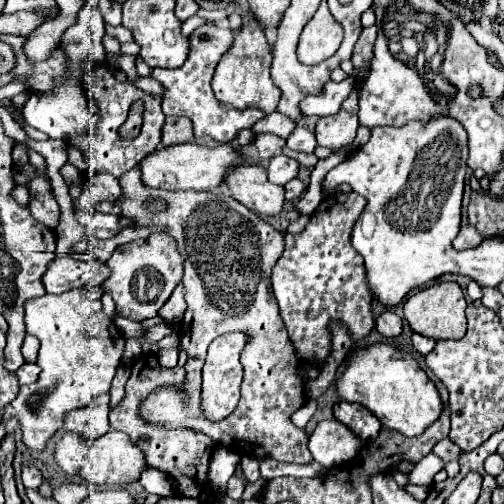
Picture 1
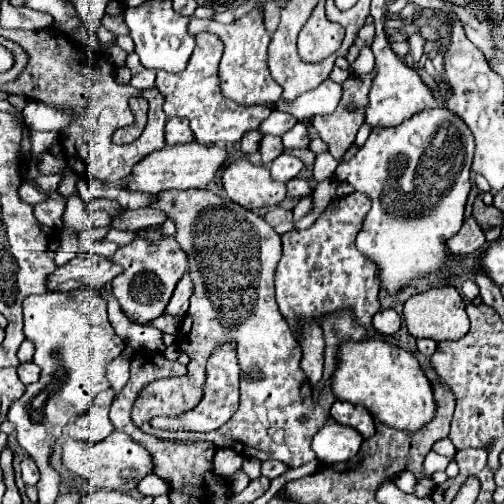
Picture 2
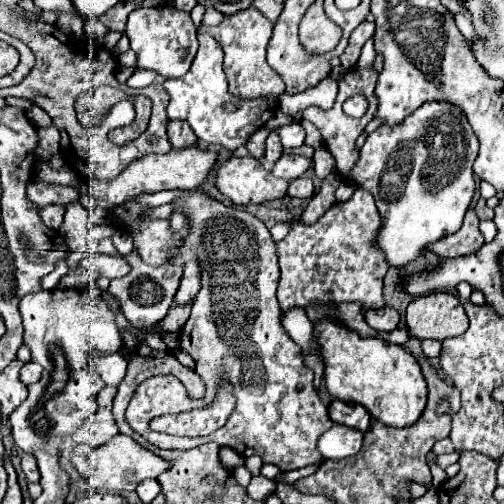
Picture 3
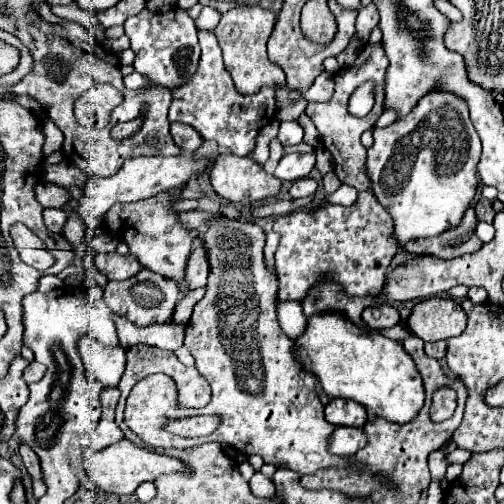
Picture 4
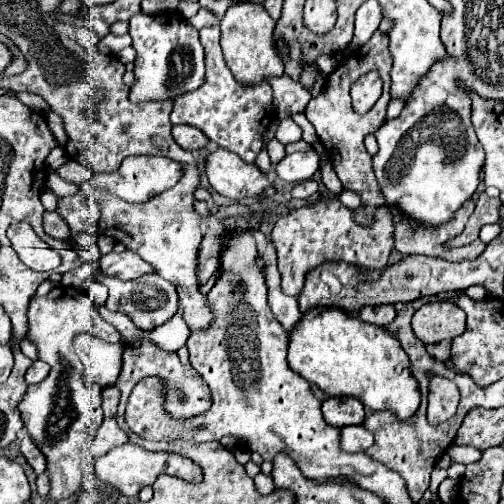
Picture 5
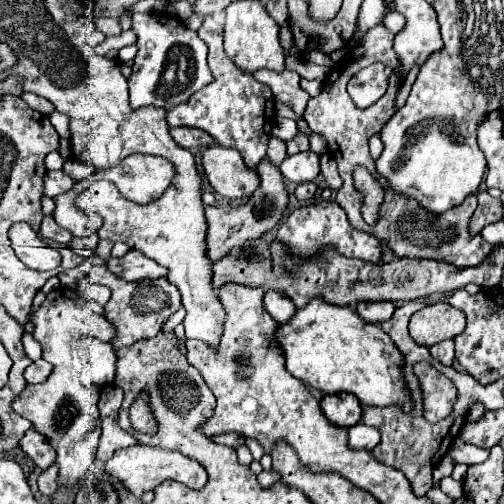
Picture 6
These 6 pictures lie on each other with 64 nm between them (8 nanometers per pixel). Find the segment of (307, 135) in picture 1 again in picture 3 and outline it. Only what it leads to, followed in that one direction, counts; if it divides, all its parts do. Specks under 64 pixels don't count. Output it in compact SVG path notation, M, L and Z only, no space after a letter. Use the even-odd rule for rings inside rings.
M294 120L294 122L290 122L290 124L280 126L280 128L278 128L278 136L280 136L284 148L296 148L296 146L302 146L302 144L304 144L306 132L304 132L302 124L300 124L298 120Z

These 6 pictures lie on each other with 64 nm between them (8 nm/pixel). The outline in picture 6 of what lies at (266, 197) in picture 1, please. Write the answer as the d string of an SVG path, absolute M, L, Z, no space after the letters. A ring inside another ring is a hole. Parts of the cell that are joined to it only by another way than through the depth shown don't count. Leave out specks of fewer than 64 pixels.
M210 146L202 150L202 168L214 188L224 198L248 198L258 186L260 178L252 172L238 150L224 146Z

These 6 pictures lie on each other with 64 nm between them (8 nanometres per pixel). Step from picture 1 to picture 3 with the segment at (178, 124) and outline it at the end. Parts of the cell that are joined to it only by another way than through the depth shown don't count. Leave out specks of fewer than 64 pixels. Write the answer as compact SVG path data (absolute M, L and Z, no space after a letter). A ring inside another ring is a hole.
M170 120L168 122L168 138L172 142L172 146L176 150L182 150L182 148L190 148L198 142L196 134L192 132L190 124L186 124L184 120Z

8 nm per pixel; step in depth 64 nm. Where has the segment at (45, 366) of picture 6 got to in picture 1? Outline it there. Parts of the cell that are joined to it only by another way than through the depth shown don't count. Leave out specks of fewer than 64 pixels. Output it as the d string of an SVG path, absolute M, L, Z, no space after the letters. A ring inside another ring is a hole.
M22 364L16 370L16 376L18 376L20 384L32 384L32 382L36 382L38 374L40 374L40 368L36 364Z

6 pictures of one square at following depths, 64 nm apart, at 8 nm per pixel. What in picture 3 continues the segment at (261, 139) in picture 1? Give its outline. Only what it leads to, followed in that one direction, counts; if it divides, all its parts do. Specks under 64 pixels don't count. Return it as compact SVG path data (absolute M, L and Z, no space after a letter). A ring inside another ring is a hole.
M272 132L266 140L266 160L268 162L276 162L282 156L282 144L276 132Z

